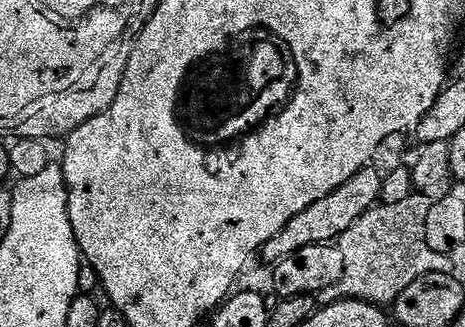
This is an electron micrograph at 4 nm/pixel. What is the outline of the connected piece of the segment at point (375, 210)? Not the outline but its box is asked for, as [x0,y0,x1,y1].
[321,194,440,306]

